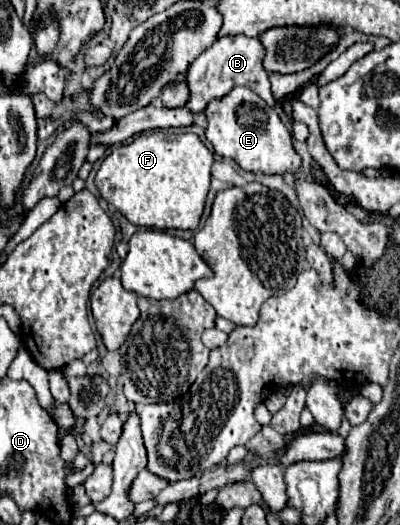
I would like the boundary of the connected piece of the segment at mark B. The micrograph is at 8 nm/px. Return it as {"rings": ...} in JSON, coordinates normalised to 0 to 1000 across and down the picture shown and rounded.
{"rings":[[[610,69],[545,72],[515,99],[505,99],[480,118],[480,126],[465,141],[465,160],[470,160],[475,187],[460,198],[460,206],[475,210],[480,217],[500,217],[525,190],[565,183],[585,164],[620,164],[640,179],[650,179],[665,190],[670,202],[688,204],[695,200],[675,179],[670,137],[650,126],[650,103],[660,103],[660,95],[650,95],[650,76],[645,72],[610,72]]]}

